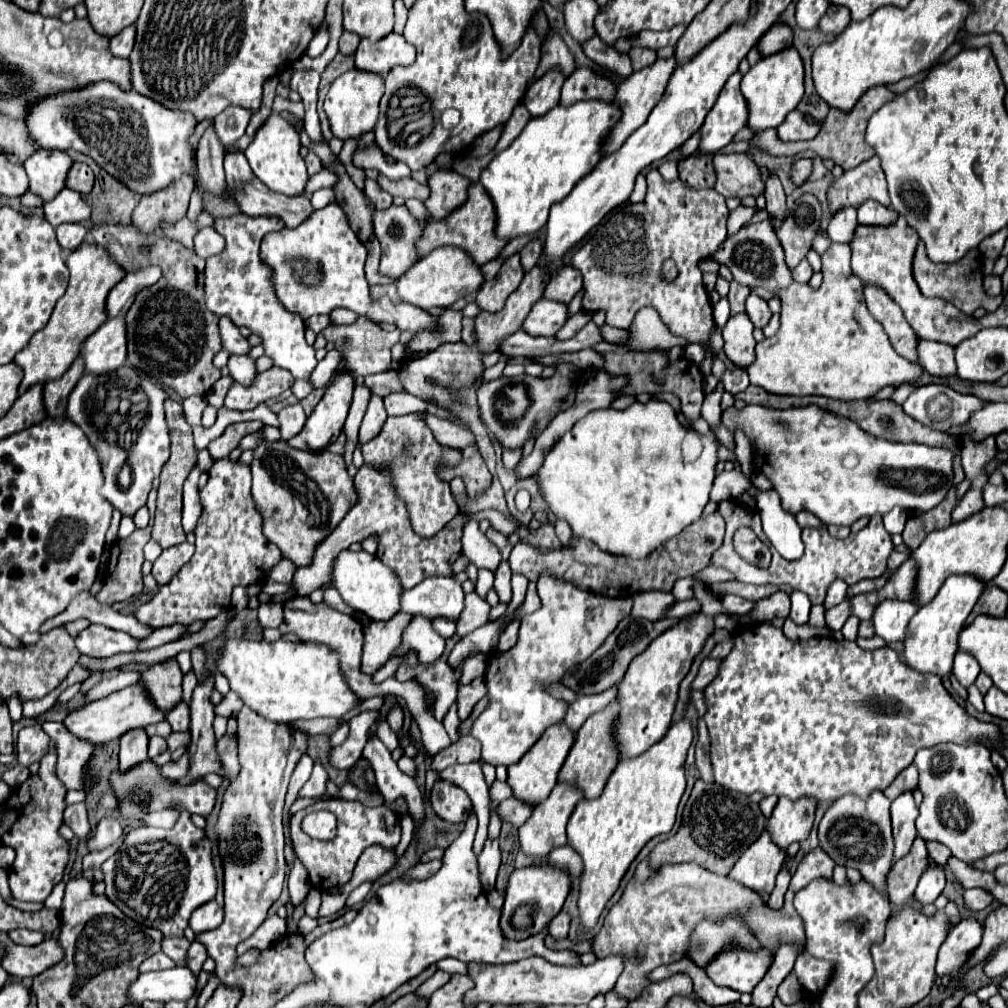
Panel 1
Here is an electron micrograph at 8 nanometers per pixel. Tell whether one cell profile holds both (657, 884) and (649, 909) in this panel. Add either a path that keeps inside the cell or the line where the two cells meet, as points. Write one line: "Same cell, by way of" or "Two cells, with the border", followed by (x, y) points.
Same cell, by way of (649, 897)

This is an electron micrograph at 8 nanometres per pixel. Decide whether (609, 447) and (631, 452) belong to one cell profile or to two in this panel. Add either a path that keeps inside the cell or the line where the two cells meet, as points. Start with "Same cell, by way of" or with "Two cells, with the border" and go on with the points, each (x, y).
Same cell, by way of (623, 454)

